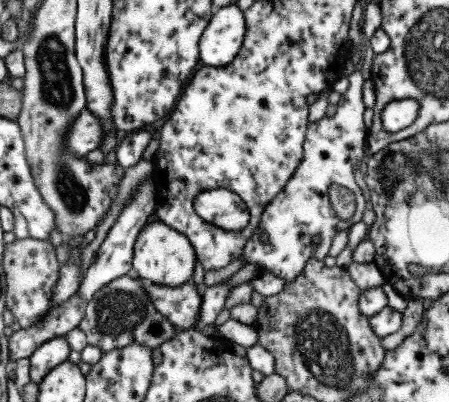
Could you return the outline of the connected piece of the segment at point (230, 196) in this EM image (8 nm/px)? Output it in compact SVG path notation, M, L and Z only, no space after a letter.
M228 189L197 194L193 207L204 221L228 231L240 231L249 223L249 208L240 196Z

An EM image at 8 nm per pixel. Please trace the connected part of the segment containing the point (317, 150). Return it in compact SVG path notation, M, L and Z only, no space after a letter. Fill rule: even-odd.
M358 65L354 72L348 75L349 87L341 94L334 115L324 116L307 126L303 160L285 187L262 211L260 224L248 239L240 256L245 260L245 265L260 264L260 269L273 272L286 283L292 282L305 270L310 259L324 260L328 257L328 249L337 232L346 230L362 220L366 201L362 196L362 190L354 181L353 170L364 158L365 140L369 133L363 121L367 108L362 102L362 84L367 76L366 68ZM334 183L352 190L357 199L355 213L348 220L338 218L327 195L329 186ZM313 236L320 238L316 247L312 246Z

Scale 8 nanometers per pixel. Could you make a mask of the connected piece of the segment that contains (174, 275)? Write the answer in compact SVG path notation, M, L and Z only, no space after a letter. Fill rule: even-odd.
M152 218L138 235L132 262L132 271L139 278L144 278L153 284L176 287L192 283L197 256L192 243L186 236L164 224L162 220Z

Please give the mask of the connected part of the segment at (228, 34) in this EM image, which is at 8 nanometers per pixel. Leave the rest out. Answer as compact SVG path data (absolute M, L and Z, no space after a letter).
M237 4L216 8L199 40L200 65L230 65L242 48L245 32L244 12Z

